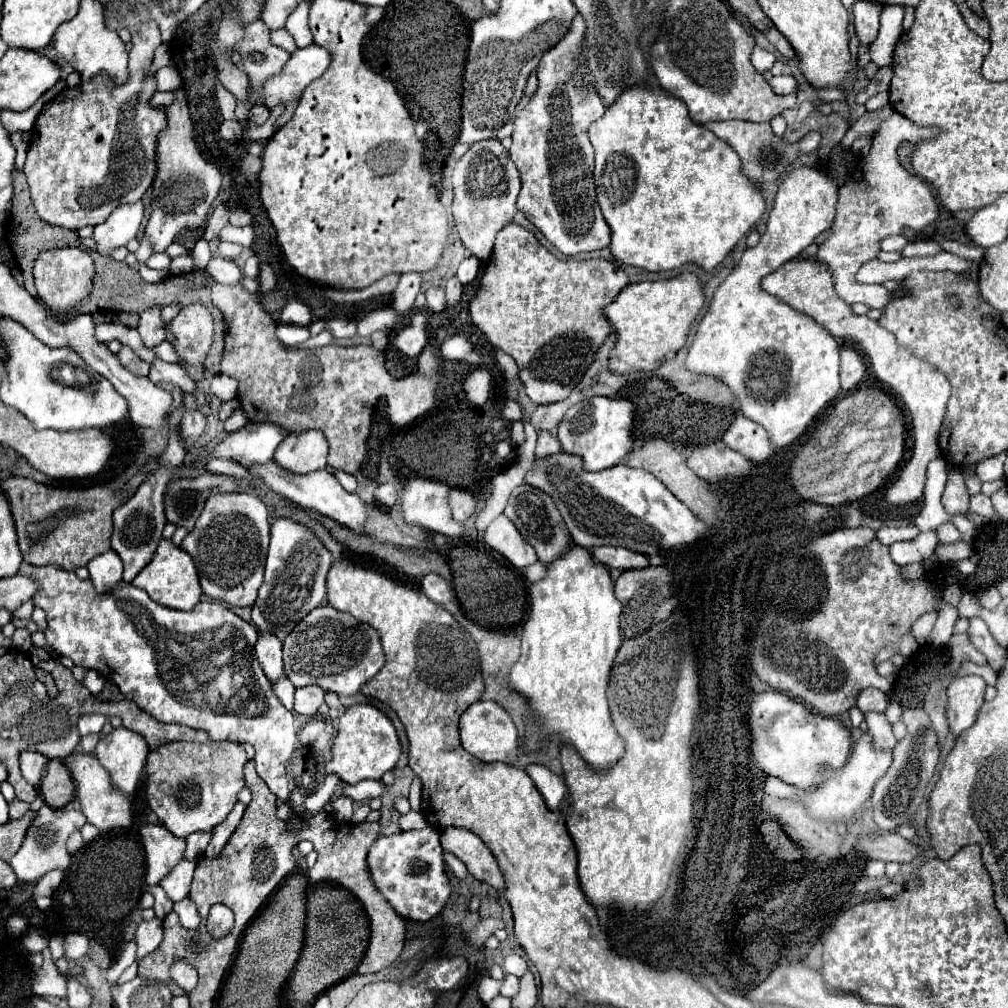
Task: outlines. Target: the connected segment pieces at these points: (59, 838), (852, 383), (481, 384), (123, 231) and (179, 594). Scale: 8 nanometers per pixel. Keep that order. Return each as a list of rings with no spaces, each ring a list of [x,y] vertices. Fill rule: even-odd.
[[[48,805],[38,809],[34,821],[30,823],[30,827],[24,835],[24,841],[22,841],[18,853],[10,861],[10,867],[14,869],[18,881],[34,881],[54,869],[66,871],[70,867],[70,853],[66,851],[66,839],[70,837],[70,833],[80,829],[84,823],[86,823],[86,817],[82,815],[82,811],[52,809]]]
[[[842,347],[840,349],[840,357],[842,357],[842,365],[840,365],[840,379],[842,379],[842,389],[850,391],[854,389],[860,379],[866,373],[866,363],[864,359],[852,349],[852,347]]]
[[[476,369],[472,371],[466,381],[464,381],[464,391],[468,395],[468,399],[476,405],[484,405],[488,395],[490,395],[490,373],[484,369]]]
[[[142,201],[126,203],[126,205],[116,207],[114,213],[112,213],[104,223],[100,223],[100,225],[94,227],[92,239],[96,239],[96,243],[98,243],[98,253],[108,255],[112,249],[126,245],[130,239],[136,239],[138,229],[140,229],[140,219],[142,219],[142,217],[144,217],[144,203],[142,203]]]
[[[162,539],[158,543],[158,549],[156,549],[152,561],[142,569],[142,573],[132,581],[132,585],[138,589],[144,589],[150,595],[150,599],[154,599],[156,603],[166,605],[170,609],[190,611],[202,599],[202,589],[198,583],[198,573],[196,573],[194,561],[190,559],[190,555],[186,555],[186,551],[176,547],[170,539]]]

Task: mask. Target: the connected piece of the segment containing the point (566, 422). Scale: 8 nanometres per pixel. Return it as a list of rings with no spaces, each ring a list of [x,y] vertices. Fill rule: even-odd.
[[[590,397],[568,409],[558,425],[558,439],[568,453],[582,455],[588,471],[602,471],[618,465],[634,447],[634,417],[636,405],[622,397]]]

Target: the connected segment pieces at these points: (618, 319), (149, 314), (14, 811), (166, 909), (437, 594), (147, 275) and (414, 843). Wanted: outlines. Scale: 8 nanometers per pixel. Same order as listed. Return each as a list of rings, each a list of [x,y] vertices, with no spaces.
[[[680,273],[674,279],[664,281],[644,281],[644,283],[630,283],[626,289],[620,291],[614,303],[610,303],[604,311],[608,321],[614,325],[618,333],[618,343],[610,353],[610,369],[616,373],[628,373],[628,371],[640,371],[640,369],[656,369],[658,363],[664,363],[674,357],[684,345],[688,331],[698,317],[700,309],[704,307],[704,285],[696,273]]]
[[[160,305],[148,307],[144,313],[140,313],[140,323],[138,323],[138,333],[142,337],[142,343],[146,347],[154,347],[166,339],[166,331],[160,319]]]
[[[14,799],[14,801],[10,803],[10,819],[20,819],[20,817],[24,817],[28,811],[30,811],[30,803],[26,803],[26,801]]]
[[[146,887],[146,891],[154,897],[154,913],[156,913],[156,917],[164,919],[172,911],[170,899],[166,899],[166,893],[162,891],[162,887]]]
[[[436,573],[424,575],[424,577],[420,579],[420,589],[424,591],[424,595],[426,595],[428,599],[432,599],[434,603],[440,603],[440,605],[444,605],[444,603],[448,603],[448,601],[452,599],[452,589],[450,589],[448,583],[446,583],[440,575],[436,575]]]
[[[140,265],[140,275],[146,283],[158,283],[158,281],[166,279],[170,273],[168,271],[156,271],[156,269],[150,269],[146,265]]]
[[[430,825],[420,831],[380,835],[368,851],[368,871],[376,889],[404,919],[428,921],[442,911],[450,895],[450,881],[442,861],[440,833]]]

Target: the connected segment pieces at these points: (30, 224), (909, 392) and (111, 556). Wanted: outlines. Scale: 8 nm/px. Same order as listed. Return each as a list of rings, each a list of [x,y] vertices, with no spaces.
[[[20,169],[12,171],[12,179],[14,179],[14,205],[12,205],[12,213],[10,213],[10,221],[8,221],[8,233],[6,233],[6,241],[10,245],[10,251],[14,253],[14,259],[24,275],[24,289],[36,297],[36,289],[32,287],[32,261],[36,259],[38,251],[44,249],[54,249],[54,247],[68,247],[68,245],[82,245],[80,235],[76,231],[70,229],[58,229],[52,227],[48,223],[44,223],[34,211],[34,205],[30,203],[30,191],[28,191],[28,183],[26,183],[26,175]]]
[[[798,257],[798,259],[788,261],[786,265],[782,265],[780,269],[776,269],[774,273],[762,279],[762,289],[768,291],[770,295],[776,295],[778,299],[788,303],[796,311],[804,311],[806,315],[816,319],[822,327],[830,331],[830,335],[840,337],[840,339],[852,339],[864,349],[876,377],[882,383],[890,385],[892,393],[908,409],[912,427],[914,427],[912,457],[904,465],[898,481],[886,491],[886,501],[894,505],[906,505],[906,503],[914,503],[916,499],[920,499],[924,493],[924,483],[926,483],[926,467],[932,459],[940,455],[938,437],[940,437],[940,429],[942,429],[942,421],[946,413],[946,401],[950,397],[948,379],[940,371],[936,371],[934,365],[904,351],[896,343],[894,335],[888,329],[884,329],[878,321],[866,315],[852,313],[852,307],[836,295],[834,273],[830,271],[830,267],[826,267],[824,263],[818,263],[816,259]]]
[[[106,551],[88,563],[90,579],[98,593],[112,589],[122,579],[122,561],[116,551]]]

